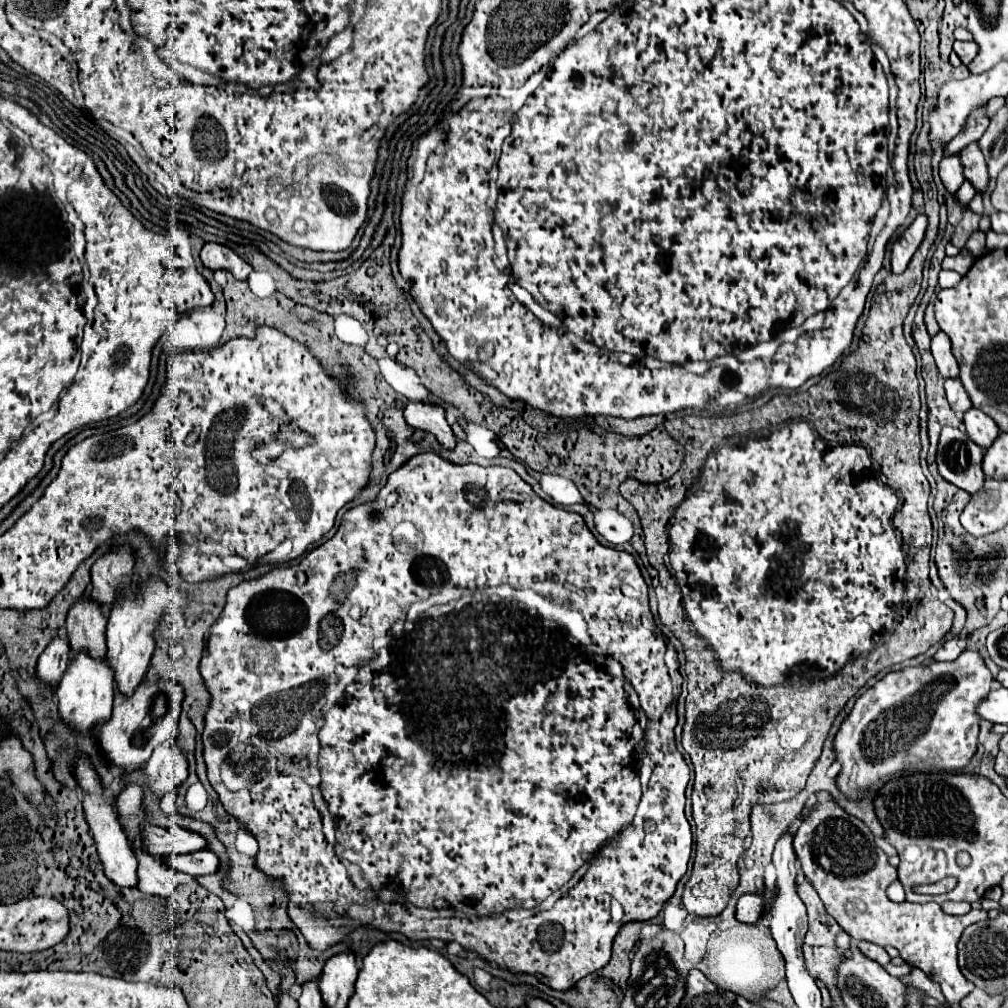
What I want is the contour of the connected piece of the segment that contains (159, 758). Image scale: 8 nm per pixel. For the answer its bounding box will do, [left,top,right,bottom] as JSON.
[145,739,187,801]

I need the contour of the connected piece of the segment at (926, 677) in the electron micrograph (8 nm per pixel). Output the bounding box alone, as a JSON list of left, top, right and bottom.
[833,649,993,799]

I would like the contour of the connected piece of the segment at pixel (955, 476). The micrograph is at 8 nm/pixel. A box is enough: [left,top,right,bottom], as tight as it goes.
[937,427,985,495]

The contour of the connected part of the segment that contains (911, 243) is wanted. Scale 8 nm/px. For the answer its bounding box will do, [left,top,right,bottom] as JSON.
[891,215,927,273]

